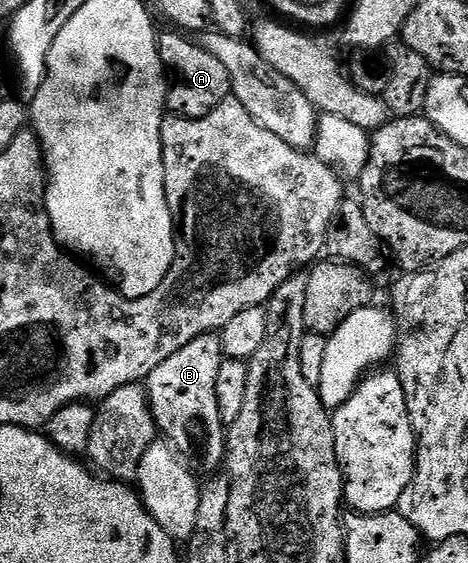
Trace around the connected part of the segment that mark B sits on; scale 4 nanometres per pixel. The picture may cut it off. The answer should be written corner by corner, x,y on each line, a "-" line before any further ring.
220,335
200,336
183,350
175,350
167,362
159,362
144,381
143,387
156,431
178,453
190,456
207,471
222,467
225,459
226,429
223,427
216,406
215,380
223,361

